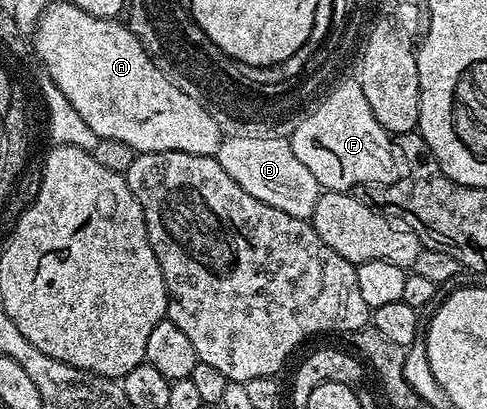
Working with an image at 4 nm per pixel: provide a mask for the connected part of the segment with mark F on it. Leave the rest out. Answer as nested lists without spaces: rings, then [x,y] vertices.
[[[359,84],[341,87],[316,115],[305,114],[301,119],[301,123],[290,134],[294,157],[298,157],[298,161],[302,161],[306,169],[310,169],[310,173],[314,173],[324,191],[351,192],[363,183],[387,185],[397,178],[393,136],[382,129],[382,125],[378,125],[378,117],[374,117],[374,109],[370,109],[370,104],[366,102],[366,93],[362,93]]]

